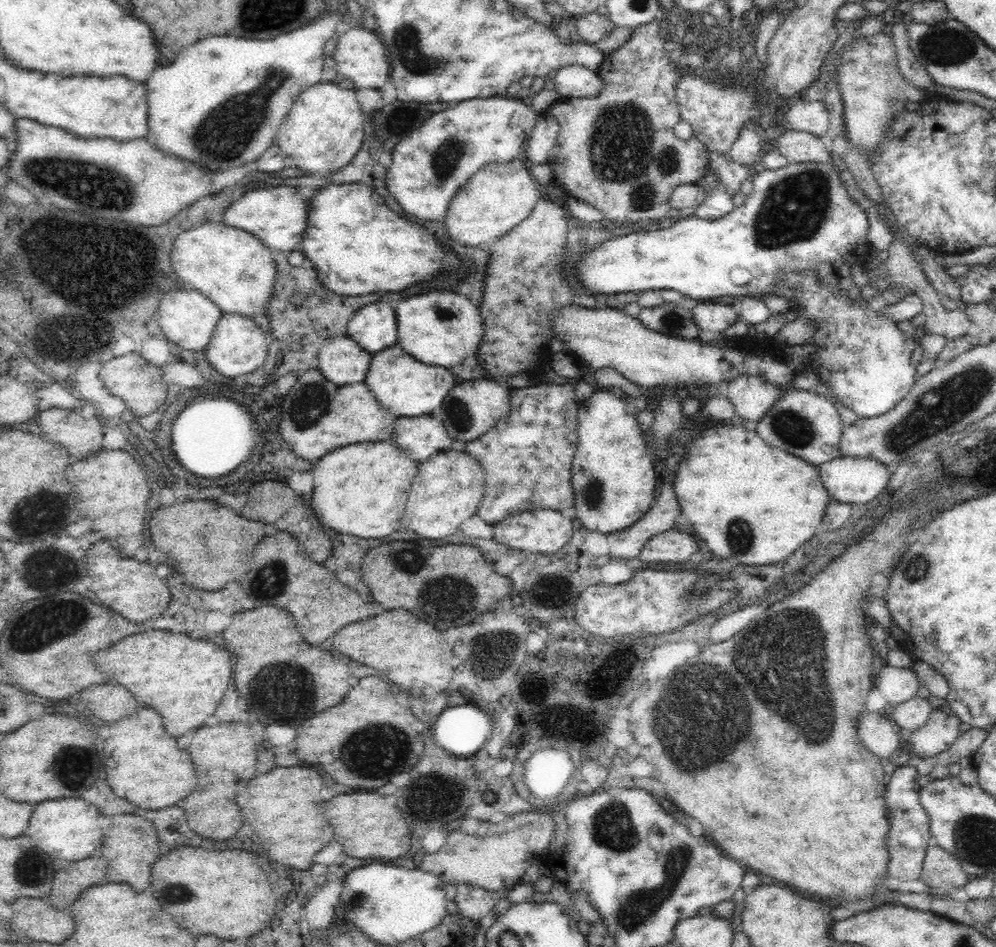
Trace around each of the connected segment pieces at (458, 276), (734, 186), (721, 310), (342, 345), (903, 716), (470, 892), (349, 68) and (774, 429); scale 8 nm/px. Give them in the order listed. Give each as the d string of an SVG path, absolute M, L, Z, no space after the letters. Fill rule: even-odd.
M330 184L308 200L306 206L306 230L300 242L300 250L306 258L314 263L314 269L318 271L318 279L326 285L326 288L340 295L362 295L380 290L400 292L408 286L414 286L418 282L428 280L450 280L453 276L457 282L464 282L470 278L472 261L462 259L460 254L444 249L444 245L436 239L427 228L406 220L392 211L388 204L366 184Z
M706 150L705 157L707 158L709 170L720 178L720 181L725 186L726 192L731 197L736 192L740 192L742 182L750 177L748 166L728 160L728 158L723 158L723 154L720 152Z
M716 303L697 304L691 310L692 318L702 330L722 332L734 324L741 315L736 305Z
M347 334L333 336L320 347L318 369L336 385L364 383L372 355Z
M916 696L894 705L894 710L892 710L889 718L898 723L898 726L904 732L904 736L906 736L926 724L932 709L933 707L928 703L928 699Z
M459 882L456 887L455 902L462 917L479 922L492 911L496 903L504 898L510 889L512 888L490 891L470 883Z
M352 25L352 29L344 32L337 42L332 57L337 63L338 74L351 78L356 88L382 88L388 82L391 77L391 63L387 48L379 40L377 33Z
M793 378L781 386L779 399L757 422L755 431L770 446L798 456L801 460L816 467L830 462L834 458L840 458L838 444L840 444L839 440L844 426L836 405L815 390L809 391L792 387L790 385L792 381Z

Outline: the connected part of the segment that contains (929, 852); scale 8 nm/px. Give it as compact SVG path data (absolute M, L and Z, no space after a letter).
M933 836L929 838L919 877L929 887L937 888L936 894L930 894L932 898L944 898L953 888L961 888L971 879L958 859L940 848Z

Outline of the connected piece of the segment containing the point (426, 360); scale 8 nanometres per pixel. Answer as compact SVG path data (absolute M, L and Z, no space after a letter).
M434 290L406 298L396 308L397 344L404 352L424 364L450 368L458 380L488 379L486 369L478 363L478 344L484 336L484 320L480 309L466 296L460 296L454 290Z

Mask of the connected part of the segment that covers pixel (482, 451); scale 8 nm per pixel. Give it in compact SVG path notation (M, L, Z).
M540 383L528 388L512 388L510 412L496 423L494 428L466 444L466 452L472 454L486 474L486 496L478 508L478 516L488 524L498 522L512 514L537 508L552 508L560 512L573 506L574 495L571 485L571 464L578 445L578 411L580 401L574 395L574 383Z

